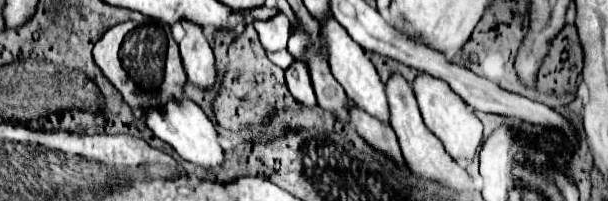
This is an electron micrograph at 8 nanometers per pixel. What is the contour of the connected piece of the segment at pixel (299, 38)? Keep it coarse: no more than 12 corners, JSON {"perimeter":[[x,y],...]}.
{"perimeter":[[303,31],[291,35],[289,53],[305,61],[305,45],[309,37]]}

